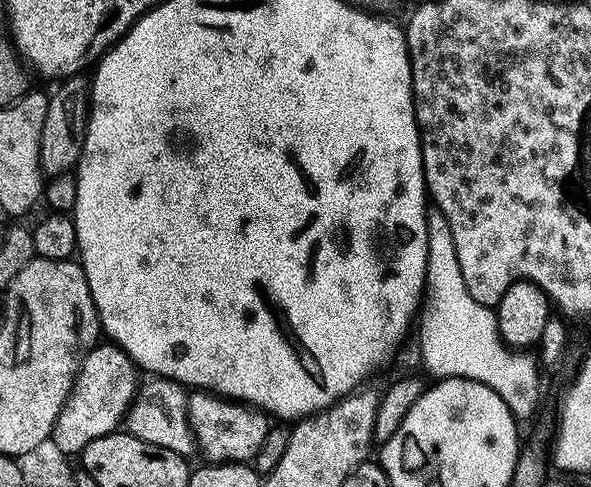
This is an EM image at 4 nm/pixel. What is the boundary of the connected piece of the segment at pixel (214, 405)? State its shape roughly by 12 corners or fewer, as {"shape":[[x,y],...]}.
{"shape":[[188,392],[202,460],[254,462],[272,424],[263,410]]}

